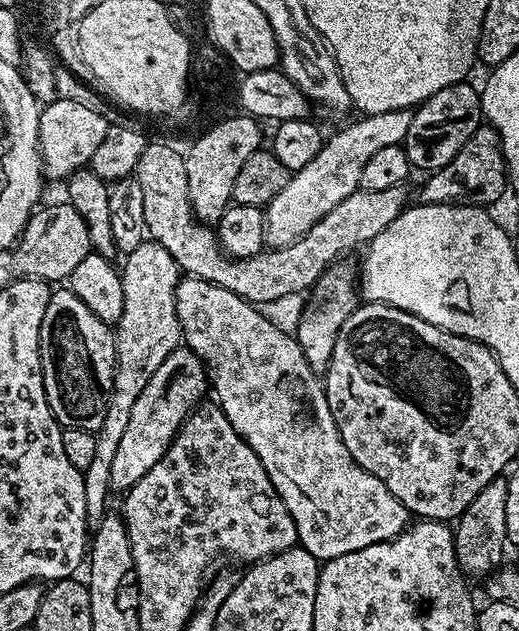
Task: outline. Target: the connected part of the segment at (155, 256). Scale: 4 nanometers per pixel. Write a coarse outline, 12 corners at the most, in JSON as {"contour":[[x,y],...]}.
{"contour":[[146,242],[123,257],[106,418],[84,474],[106,515],[110,465],[154,370],[181,347],[180,268]]}

